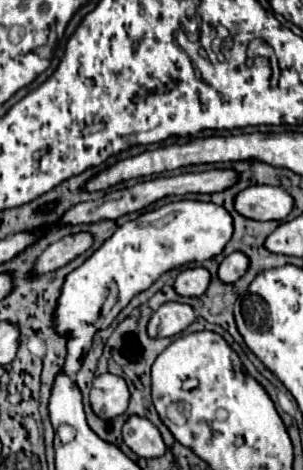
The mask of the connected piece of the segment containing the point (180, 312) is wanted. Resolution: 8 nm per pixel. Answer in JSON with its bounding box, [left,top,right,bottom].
[147,302,195,338]

